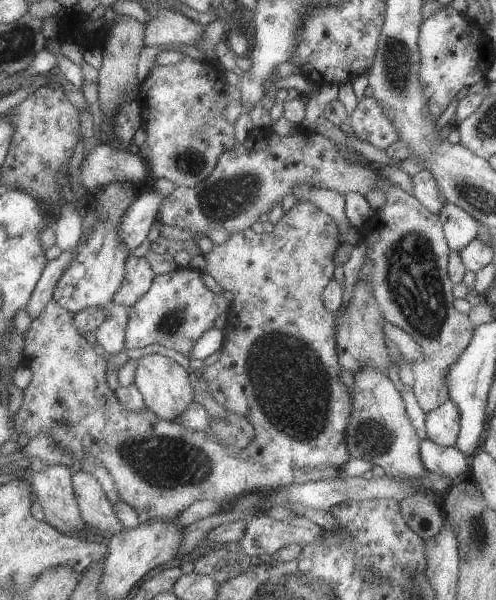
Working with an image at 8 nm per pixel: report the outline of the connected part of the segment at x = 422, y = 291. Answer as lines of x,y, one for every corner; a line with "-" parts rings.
388,186
385,194
386,203
372,213
364,226
355,230
355,234
366,242
366,260
358,270
357,280
368,284
370,294
382,313
383,320
401,328
422,348
424,358
411,361
414,384
411,387
418,406
425,412
433,411
440,404
448,401
446,392
446,370
468,346
474,326
467,314
458,312
452,305
452,282
447,275
447,262
450,254
442,230
442,222
436,213
428,212
416,198
399,186

